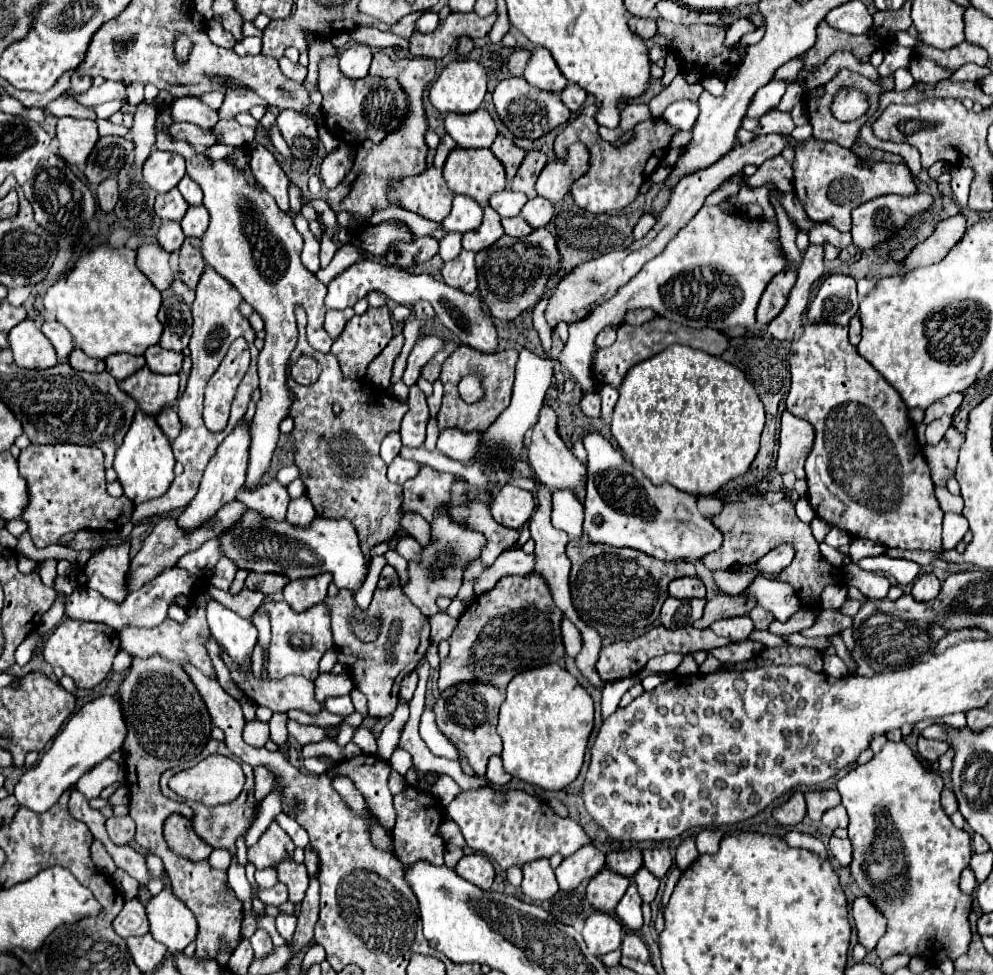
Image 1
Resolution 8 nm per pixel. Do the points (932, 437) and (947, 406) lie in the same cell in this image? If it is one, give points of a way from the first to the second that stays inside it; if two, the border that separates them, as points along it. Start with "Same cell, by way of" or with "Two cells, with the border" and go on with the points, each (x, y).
Two cells, with the border (927, 425), (930, 422), (933, 422), (934, 420), (941, 418), (942, 416), (953, 417)

